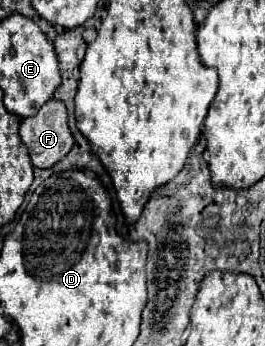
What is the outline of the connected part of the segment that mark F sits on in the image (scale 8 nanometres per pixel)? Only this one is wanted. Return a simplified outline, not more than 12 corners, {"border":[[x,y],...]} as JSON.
{"border":[[48,100],[20,122],[34,166],[74,146],[66,104]]}

